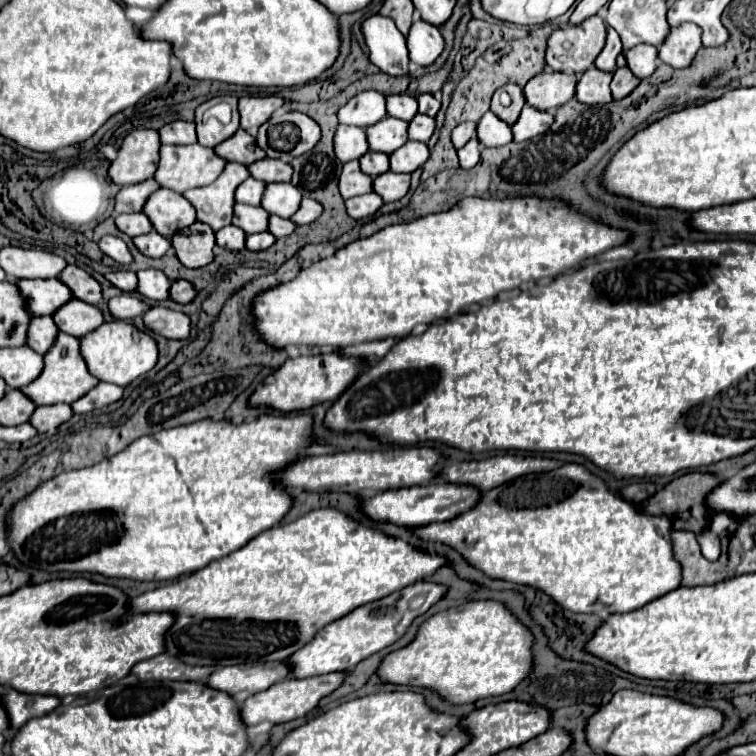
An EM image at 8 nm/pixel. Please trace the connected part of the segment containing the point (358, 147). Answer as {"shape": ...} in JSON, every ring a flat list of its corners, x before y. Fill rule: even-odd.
{"shape":[[339,124,335,128,333,148,335,148,335,156,341,162,357,160,357,158,361,158,369,150,367,138,363,134,363,128,359,128,359,126,347,126,347,124]]}

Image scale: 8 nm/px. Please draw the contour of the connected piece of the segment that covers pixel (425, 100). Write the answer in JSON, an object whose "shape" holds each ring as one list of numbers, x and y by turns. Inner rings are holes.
{"shape":[[419,94,417,96,417,104,419,104,419,114,427,114,427,116,435,116,439,110,439,100,433,98,433,94]]}

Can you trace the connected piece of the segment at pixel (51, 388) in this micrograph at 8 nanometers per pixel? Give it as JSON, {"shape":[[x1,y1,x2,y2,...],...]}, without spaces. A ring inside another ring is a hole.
{"shape":[[59,332,53,346,43,354,41,374,35,378,35,382,21,386,19,390,23,394,27,394,27,398,35,406,47,406,47,404,59,404,59,402,71,404,71,402,79,400,83,394,87,394,87,390,91,390,91,386,97,386,97,384,99,384,99,380,91,378,91,374,87,374,87,366,85,366,83,358,79,358,77,338]]}

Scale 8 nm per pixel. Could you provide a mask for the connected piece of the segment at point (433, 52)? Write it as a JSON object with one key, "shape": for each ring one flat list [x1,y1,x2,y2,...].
{"shape":[[417,20,411,24,411,30,407,34,407,50,411,62,419,66,429,66,443,52,443,36,435,26]]}

